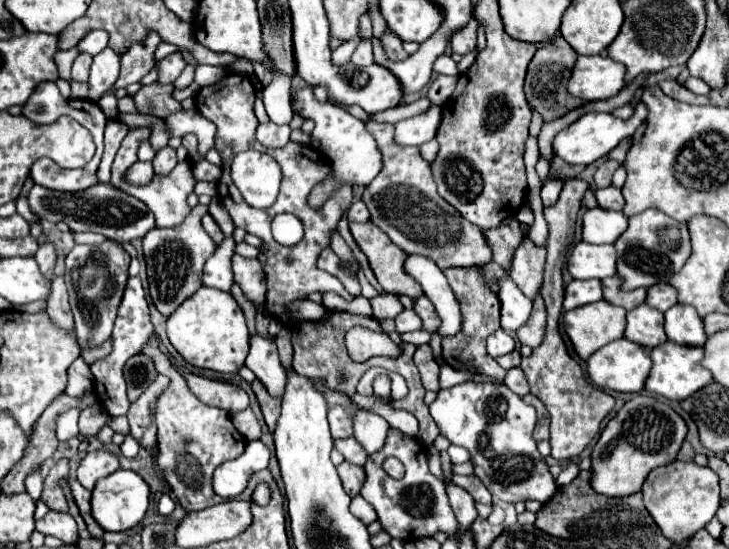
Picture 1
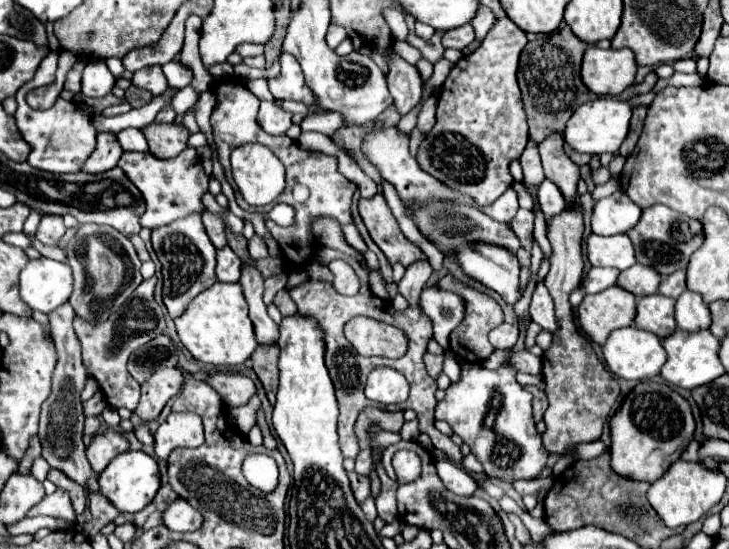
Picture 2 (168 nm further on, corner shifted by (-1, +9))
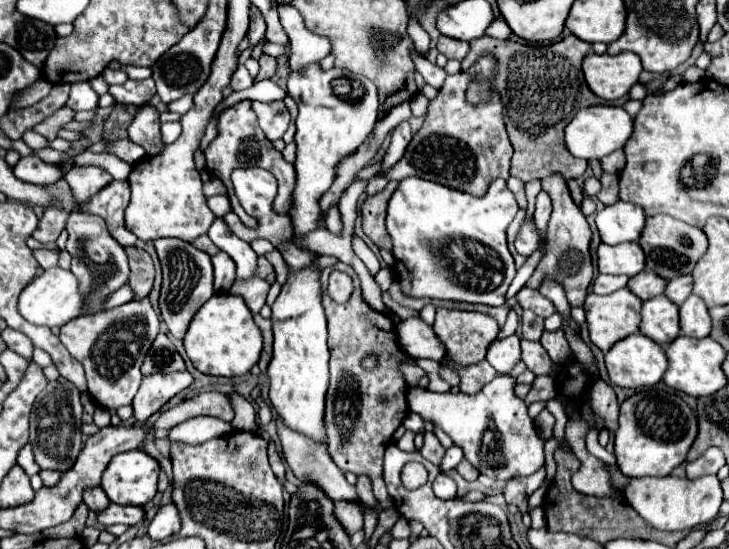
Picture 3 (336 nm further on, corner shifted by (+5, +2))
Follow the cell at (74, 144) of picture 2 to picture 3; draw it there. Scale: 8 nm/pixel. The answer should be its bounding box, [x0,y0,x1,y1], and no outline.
[14,155,62,185]

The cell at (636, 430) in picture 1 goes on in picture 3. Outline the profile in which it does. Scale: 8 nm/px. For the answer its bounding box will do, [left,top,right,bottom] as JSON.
[614,387,698,477]

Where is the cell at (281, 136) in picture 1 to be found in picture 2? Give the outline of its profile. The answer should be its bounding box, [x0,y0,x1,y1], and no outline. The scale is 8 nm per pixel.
[258,100,292,134]

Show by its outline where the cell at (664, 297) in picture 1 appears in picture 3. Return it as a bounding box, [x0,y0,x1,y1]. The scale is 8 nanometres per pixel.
[664,275,692,305]

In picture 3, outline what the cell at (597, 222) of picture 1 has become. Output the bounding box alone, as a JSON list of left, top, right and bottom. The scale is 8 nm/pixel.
[596,201,644,245]

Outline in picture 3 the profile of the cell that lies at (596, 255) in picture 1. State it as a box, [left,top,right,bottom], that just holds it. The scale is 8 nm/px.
[596,243,644,277]

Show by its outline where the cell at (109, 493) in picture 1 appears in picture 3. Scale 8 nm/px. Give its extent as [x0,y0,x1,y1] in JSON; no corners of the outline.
[100,449,158,507]

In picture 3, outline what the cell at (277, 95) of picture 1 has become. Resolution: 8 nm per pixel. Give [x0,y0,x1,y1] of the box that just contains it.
[168,94,193,115]

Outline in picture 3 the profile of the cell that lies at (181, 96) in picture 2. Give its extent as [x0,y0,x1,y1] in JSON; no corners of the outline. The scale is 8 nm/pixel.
[162,121,180,145]

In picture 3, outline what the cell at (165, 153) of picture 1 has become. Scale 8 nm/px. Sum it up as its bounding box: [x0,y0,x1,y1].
[128,105,164,155]

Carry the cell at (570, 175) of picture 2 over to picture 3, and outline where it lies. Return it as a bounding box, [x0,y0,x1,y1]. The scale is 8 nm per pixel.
[528,175,594,307]

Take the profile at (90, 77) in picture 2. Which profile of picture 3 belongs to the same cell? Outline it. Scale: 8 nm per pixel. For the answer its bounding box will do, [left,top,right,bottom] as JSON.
[68,81,100,111]

